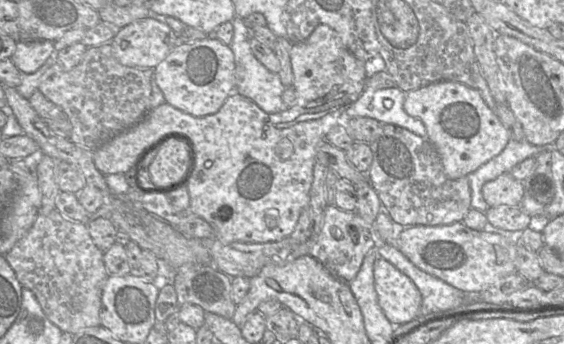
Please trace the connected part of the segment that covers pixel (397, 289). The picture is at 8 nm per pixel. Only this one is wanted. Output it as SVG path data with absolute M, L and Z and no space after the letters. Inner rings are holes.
M381 257L374 263L374 286L383 313L395 327L421 317L422 296L416 285Z

